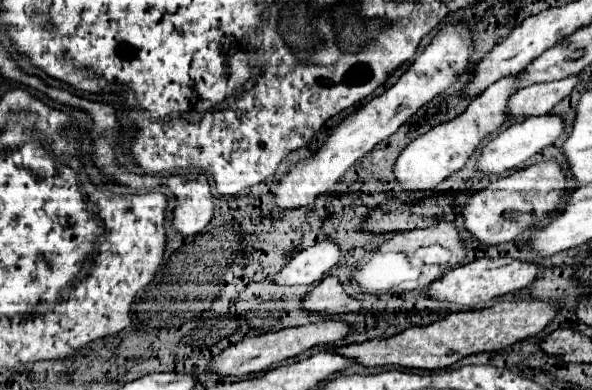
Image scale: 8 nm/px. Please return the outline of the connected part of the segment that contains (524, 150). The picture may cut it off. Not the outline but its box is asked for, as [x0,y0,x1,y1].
[477,114,565,174]

